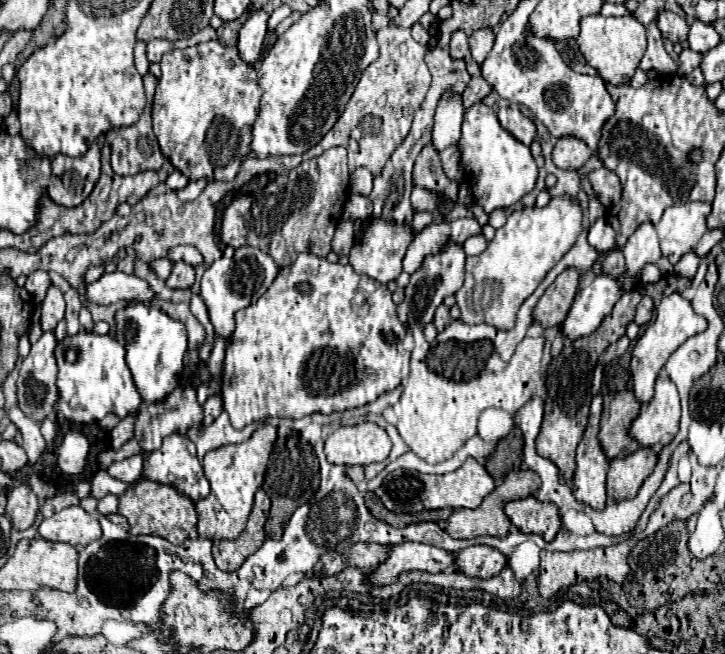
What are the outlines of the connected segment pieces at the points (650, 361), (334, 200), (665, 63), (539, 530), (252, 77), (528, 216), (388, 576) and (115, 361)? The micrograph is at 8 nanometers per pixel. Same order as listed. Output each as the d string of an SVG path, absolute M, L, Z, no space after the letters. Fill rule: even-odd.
M672 293L668 297L664 297L656 309L656 317L646 325L642 337L638 339L638 343L634 345L632 351L632 379L634 379L634 393L638 397L638 401L648 403L654 395L654 381L660 373L660 369L664 367L664 363L668 361L668 357L692 335L702 333L708 327L708 321L700 315L694 313L692 303L682 297L680 293Z
M332 147L320 157L304 161L300 167L290 169L274 185L266 187L262 195L238 195L222 213L220 239L238 249L244 245L258 247L272 255L278 267L292 265L300 253L326 257L334 229L342 217L348 199L350 171L346 163L346 149Z
M652 19L650 25L646 27L646 35L648 35L648 49L646 49L646 55L642 57L640 69L644 69L644 71L656 69L660 75L674 75L678 67L662 45L662 33L656 25L656 19Z
M532 495L506 503L504 511L522 533L542 535L544 541L552 541L562 527L558 507L554 503L538 501Z
M206 41L188 49L174 49L170 53L166 53L160 61L162 65L162 77L158 81L156 87L156 97L154 97L154 107L152 107L152 123L154 123L154 133L156 139L160 143L160 149L164 153L164 157L168 157L172 161L172 165L182 171L186 177L190 179L218 179L218 181L232 181L236 177L236 173L240 171L242 161L246 159L246 153L250 151L250 141L252 141L252 125L258 117L258 107L260 107L260 97L262 97L262 89L258 85L258 73L252 65L242 63L238 49L236 47L226 47L220 41Z
M570 195L554 197L546 207L524 207L514 211L506 225L496 231L486 251L466 259L466 279L456 293L462 321L468 325L494 325L496 329L512 329L520 305L534 293L546 273L576 243L582 231L584 209Z
M400 543L390 547L390 557L382 565L378 565L372 571L372 583L374 585L388 585L394 583L396 577L402 571L428 571L428 573L440 573L454 565L454 553L426 545L426 543Z
M80 331L74 337L66 337L56 347L58 361L58 419L70 419L74 423L100 421L106 413L120 413L120 419L132 415L142 405L142 397L134 385L132 373L126 365L124 347L110 335L94 335Z

